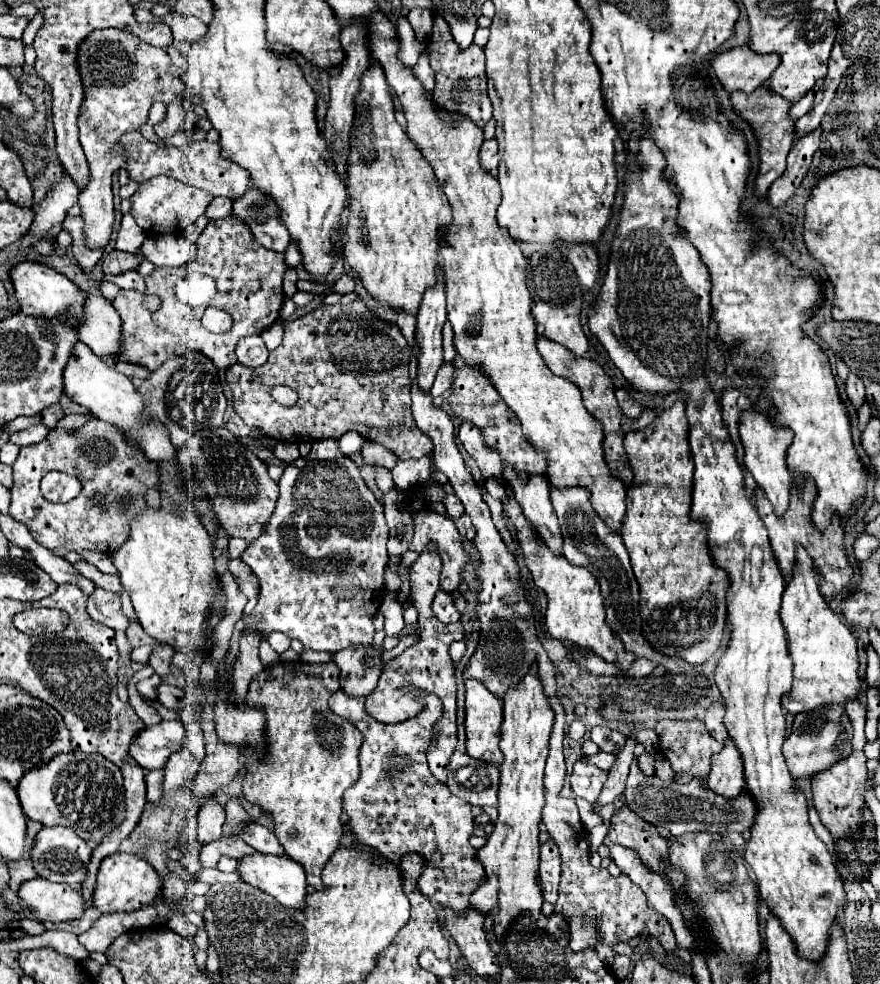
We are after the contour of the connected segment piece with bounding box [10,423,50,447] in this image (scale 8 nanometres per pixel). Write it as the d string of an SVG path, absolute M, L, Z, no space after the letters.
M38 423L38 425L32 425L32 427L24 429L24 431L18 431L18 433L10 435L10 441L16 443L16 445L20 445L20 447L24 447L24 445L34 445L34 443L40 443L42 439L46 439L48 431L50 431L50 429L48 429L46 425Z

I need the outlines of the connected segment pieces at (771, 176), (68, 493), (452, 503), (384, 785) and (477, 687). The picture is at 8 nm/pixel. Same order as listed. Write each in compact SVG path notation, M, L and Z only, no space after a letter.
M762 85L752 93L742 93L742 91L734 91L730 95L730 101L734 105L734 109L752 123L754 131L758 133L758 141L760 141L760 171L756 177L756 195L766 195L770 185L784 173L786 169L786 155L792 149L794 141L796 141L796 119L790 117L790 107L792 103L782 99L782 95L778 95L776 91L772 91L770 87Z
M50 471L42 479L42 495L52 503L68 503L82 491L82 481L64 471Z
M446 495L444 505L446 505L446 513L448 513L450 519L458 521L464 515L464 507L462 507L462 503L458 503L458 497L456 495Z
M404 685L404 691L412 693L422 703L422 711L396 725L370 719L362 709L362 699L348 697L340 689L330 697L330 709L364 735L360 747L360 779L344 793L346 823L360 843L378 849L390 863L394 863L400 877L404 877L400 867L402 857L406 853L422 855L426 861L422 875L416 881L418 889L440 905L450 905L452 909L462 911L484 875L482 865L474 859L474 849L468 843L474 831L472 805L456 795L452 797L450 789L428 769L426 753L434 737L434 723L444 711L442 701L434 693L416 689L414 685Z
M466 679L466 753L470 757L502 763L504 755L498 747L502 713L502 699L476 679Z

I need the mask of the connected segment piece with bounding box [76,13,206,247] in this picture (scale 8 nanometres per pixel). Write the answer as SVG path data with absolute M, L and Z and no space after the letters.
M168 13L160 17L174 35L172 45L160 49L140 41L134 33L122 29L96 29L92 31L78 47L76 65L80 71L84 99L80 105L78 115L78 129L80 129L80 145L90 165L90 181L80 193L80 207L82 217L86 223L86 241L88 247L106 247L114 209L112 209L112 189L110 177L114 171L126 165L128 155L120 147L120 139L130 133L138 131L148 121L148 111L154 101L166 103L166 119L154 125L154 131L160 138L171 137L178 131L186 129L188 111L184 107L186 87L182 87L182 71L186 71L186 59L190 45L194 39L200 39L206 33L206 25L194 17L182 17L178 13Z

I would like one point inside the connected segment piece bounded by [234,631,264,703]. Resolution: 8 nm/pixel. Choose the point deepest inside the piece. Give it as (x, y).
(248, 665)

